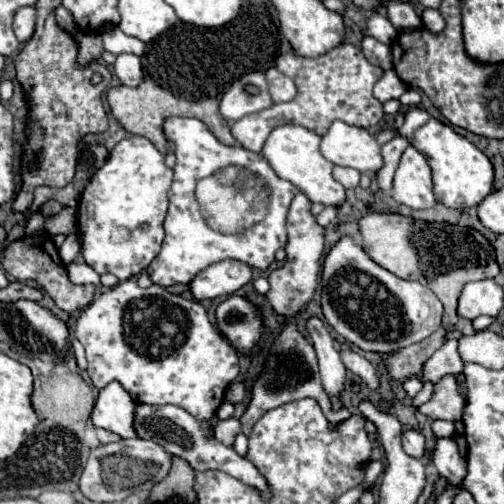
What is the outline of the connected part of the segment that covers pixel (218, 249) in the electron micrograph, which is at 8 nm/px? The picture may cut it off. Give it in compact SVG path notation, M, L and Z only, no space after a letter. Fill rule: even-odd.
M169 117L163 123L163 133L175 145L177 165L173 169L175 177L173 177L173 185L169 189L169 211L165 217L163 247L161 247L161 253L151 261L149 271L147 271L149 277L153 279L153 283L161 285L161 287L169 287L175 283L189 283L199 271L203 271L205 267L219 263L223 259L235 259L235 261L247 263L257 269L267 269L275 261L275 251L283 249L287 245L287 227L285 227L287 209L289 209L293 195L297 193L297 187L293 183L277 177L277 173L271 169L269 161L261 153L247 151L241 145L227 147L227 145L219 143L213 137L213 133L195 117ZM227 165L241 165L241 167L251 169L253 173L261 175L271 189L269 211L267 211L265 219L243 233L233 233L231 227L227 227L227 229L221 227L219 231L211 229L205 223L205 217L201 217L199 203L195 197L197 181L213 175L215 171L219 171Z

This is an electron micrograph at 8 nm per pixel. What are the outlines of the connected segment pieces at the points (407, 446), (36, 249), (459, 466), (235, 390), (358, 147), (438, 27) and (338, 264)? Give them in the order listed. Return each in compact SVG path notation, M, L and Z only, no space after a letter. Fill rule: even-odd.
M405 431L403 433L403 451L411 457L423 457L425 455L425 437L419 431Z
M33 235L29 239L19 239L19 241L13 241L7 249L5 249L5 257L3 257L3 269L19 279L19 281L27 281L27 279L33 279L37 281L51 297L53 301L57 303L57 307L61 307L63 311L77 311L77 309L83 309L91 303L93 295L95 295L95 285L73 285L67 277L67 269L55 249L55 245L51 245L47 239L47 235Z
M455 423L455 435L453 437L439 437L437 447L433 453L433 463L449 483L459 485L465 475L465 461L457 453L457 437L463 433L463 423Z
M237 381L237 383L233 383L229 389L227 389L227 395L225 395L225 401L229 401L229 403L239 403L241 399L243 399L243 393L245 393L245 385L241 383L241 381Z
M333 121L329 131L321 137L321 153L333 165L353 167L371 175L375 175L383 165L375 137L367 129L343 121Z
M425 9L423 15L421 15L421 21L423 21L423 27L429 31L429 33L441 33L445 29L445 19L441 17L441 13L437 9Z
M341 237L327 253L321 283L325 321L341 337L365 351L393 353L429 337L441 325L443 303L431 289L417 281L399 279L379 267L351 237Z

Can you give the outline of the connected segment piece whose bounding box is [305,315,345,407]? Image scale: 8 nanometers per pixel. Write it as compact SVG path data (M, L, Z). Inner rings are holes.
M315 315L309 317L305 323L305 329L309 333L309 341L313 343L317 359L319 359L323 387L331 395L331 401L335 403L335 407L341 407L339 393L345 387L345 365L341 363L339 353L333 347L333 339L319 317Z

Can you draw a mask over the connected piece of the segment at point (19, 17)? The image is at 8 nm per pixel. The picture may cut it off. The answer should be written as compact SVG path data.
M21 7L15 13L13 31L15 31L17 39L23 43L33 35L33 31L35 31L35 7Z

